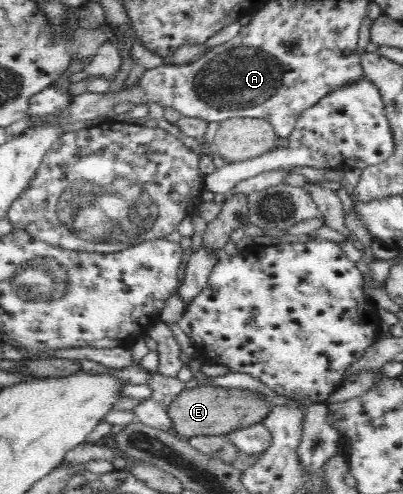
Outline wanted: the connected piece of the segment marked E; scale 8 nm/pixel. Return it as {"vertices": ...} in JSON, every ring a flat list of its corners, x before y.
{"vertices":[[205,384,195,388,186,388,167,407,173,423,173,433,182,439,200,435,226,435,241,427,250,427,252,423,262,422,269,414,269,403,257,391,220,387]]}

